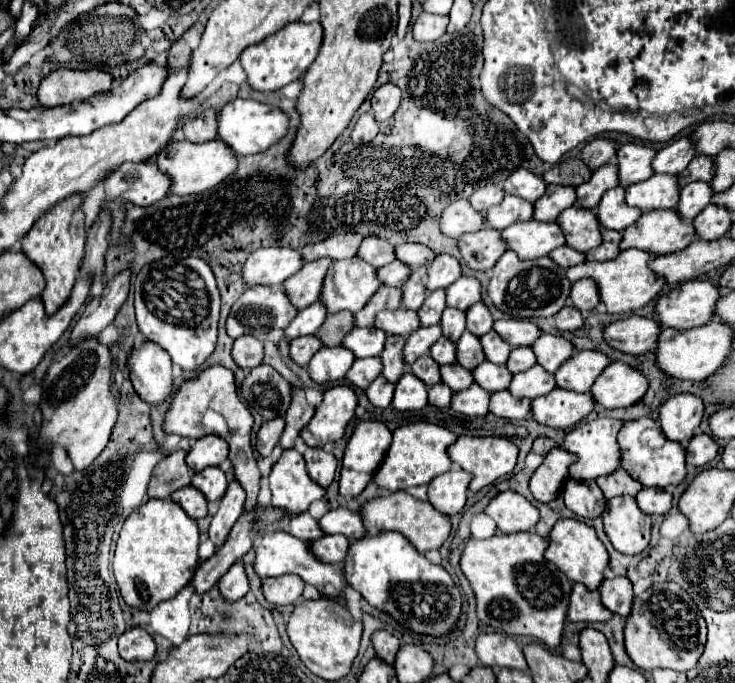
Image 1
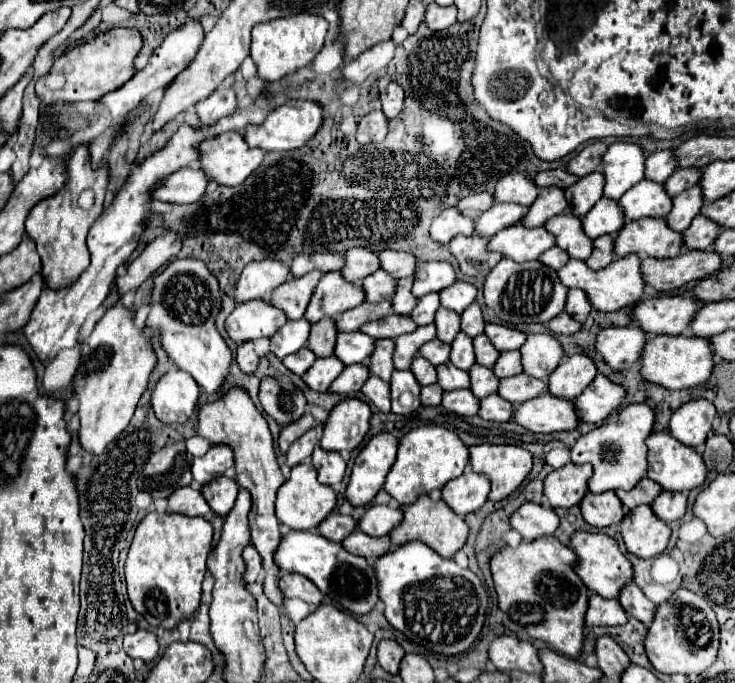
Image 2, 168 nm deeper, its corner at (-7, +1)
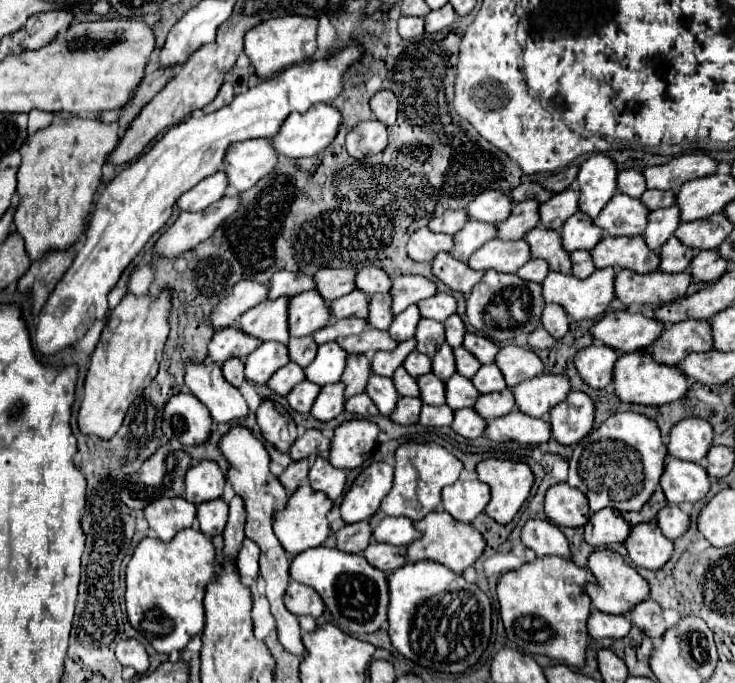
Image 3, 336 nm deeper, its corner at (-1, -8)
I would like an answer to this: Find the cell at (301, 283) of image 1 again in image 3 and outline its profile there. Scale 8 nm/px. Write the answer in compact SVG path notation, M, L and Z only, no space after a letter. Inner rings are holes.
M283 295L275 301L265 299L263 303L255 305L251 311L243 313L241 317L241 331L247 335L259 337L263 341L279 341L287 345L289 331L287 331L287 303L289 297Z

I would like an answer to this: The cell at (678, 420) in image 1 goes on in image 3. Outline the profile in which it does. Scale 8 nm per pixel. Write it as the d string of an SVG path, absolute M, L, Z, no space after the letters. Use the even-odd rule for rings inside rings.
M687 417L687 419L681 419L671 429L667 451L671 457L699 463L707 455L711 441L713 441L711 423L699 417Z

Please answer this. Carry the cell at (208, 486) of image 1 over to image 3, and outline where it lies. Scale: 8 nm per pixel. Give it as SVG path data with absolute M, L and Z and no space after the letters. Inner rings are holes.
M219 497L215 503L199 503L197 519L201 523L201 531L207 535L219 535L227 523L227 503Z

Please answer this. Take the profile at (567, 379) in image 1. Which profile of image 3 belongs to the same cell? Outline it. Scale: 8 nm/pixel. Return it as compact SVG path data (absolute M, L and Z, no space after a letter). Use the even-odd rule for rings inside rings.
M543 373L535 379L523 381L513 387L515 401L519 409L531 417L543 417L551 413L555 403L561 403L571 393L571 381L565 373L551 375Z

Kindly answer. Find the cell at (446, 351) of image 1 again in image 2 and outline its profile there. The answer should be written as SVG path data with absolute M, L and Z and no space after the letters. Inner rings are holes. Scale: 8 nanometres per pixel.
M431 340L431 342L425 342L425 344L419 348L419 354L421 354L425 360L429 360L433 366L439 366L439 364L445 364L445 362L449 360L449 344Z

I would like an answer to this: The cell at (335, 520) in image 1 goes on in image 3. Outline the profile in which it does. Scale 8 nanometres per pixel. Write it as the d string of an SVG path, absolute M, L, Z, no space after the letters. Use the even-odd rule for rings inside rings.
M385 517L373 529L373 541L389 545L409 545L419 539L419 531L413 527L413 521L407 517Z

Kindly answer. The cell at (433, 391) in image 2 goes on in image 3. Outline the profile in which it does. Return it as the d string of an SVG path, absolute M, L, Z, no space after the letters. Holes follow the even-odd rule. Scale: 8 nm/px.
M401 397L397 403L397 409L393 411L391 419L399 425L411 425L417 423L419 411L421 411L423 401L419 397Z

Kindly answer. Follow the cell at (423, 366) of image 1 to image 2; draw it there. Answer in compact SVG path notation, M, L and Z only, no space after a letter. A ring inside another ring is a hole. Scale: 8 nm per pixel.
M415 356L415 358L413 358L413 362L411 362L411 372L413 372L413 376L417 378L417 382L419 382L421 386L429 386L429 384L435 384L435 382L437 382L437 372L435 372L435 368L433 368L429 362L425 362L425 358L421 358L421 356Z

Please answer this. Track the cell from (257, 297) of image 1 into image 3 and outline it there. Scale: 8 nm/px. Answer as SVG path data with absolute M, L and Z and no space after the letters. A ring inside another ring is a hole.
M227 327L223 331L217 331L209 343L209 359L211 361L227 361L231 357L247 357L255 347L263 343L261 339L243 335L239 327Z

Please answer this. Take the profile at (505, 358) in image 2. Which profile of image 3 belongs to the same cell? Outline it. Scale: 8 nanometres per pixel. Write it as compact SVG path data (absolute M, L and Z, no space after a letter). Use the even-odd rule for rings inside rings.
M493 363L491 365L481 365L481 369L477 371L477 375L471 381L473 381L473 385L477 387L479 393L503 391L507 387L507 383L503 379L503 373Z

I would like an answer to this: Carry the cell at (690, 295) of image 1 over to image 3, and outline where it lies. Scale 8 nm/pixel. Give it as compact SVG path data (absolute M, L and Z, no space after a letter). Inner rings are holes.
M611 311L603 315L591 329L591 335L621 353L643 351L659 339L665 323L659 323L653 317L645 317L643 313L629 311Z

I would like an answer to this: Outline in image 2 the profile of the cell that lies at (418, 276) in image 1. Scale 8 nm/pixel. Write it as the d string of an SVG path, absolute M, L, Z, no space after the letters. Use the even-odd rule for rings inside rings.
M411 276L397 280L395 294L393 294L393 300L391 300L395 314L409 316L409 312L411 312L413 306L417 304L417 300L415 300L413 294L411 294L411 286L413 286L413 278L411 278Z

